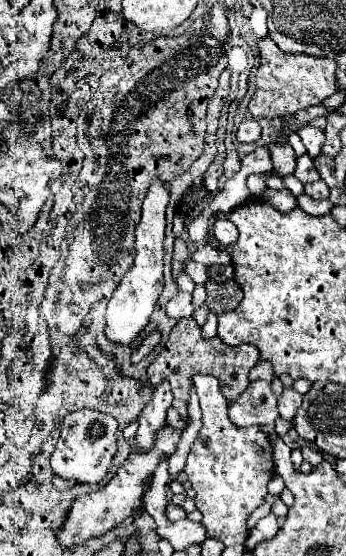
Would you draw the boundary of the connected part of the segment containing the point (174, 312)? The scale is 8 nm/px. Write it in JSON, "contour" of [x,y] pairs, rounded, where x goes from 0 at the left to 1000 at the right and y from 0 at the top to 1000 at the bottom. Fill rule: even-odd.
{"contour":[[[512,525],[512,532],[483,543],[483,568],[488,572],[523,576],[523,572],[540,572],[552,565],[558,565],[558,550],[552,550],[552,532],[546,529]]]}

